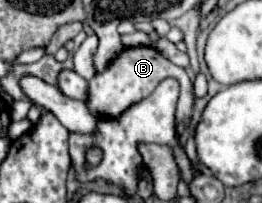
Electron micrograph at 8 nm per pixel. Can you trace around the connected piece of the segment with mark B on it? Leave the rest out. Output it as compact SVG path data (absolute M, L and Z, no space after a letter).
M136 46L136 48L124 48L114 62L110 62L110 66L102 72L96 74L90 82L90 98L88 98L88 108L94 116L106 116L106 118L116 118L118 114L122 114L130 104L140 102L142 98L146 98L156 88L156 86L166 77L176 78L180 82L180 100L178 100L178 108L176 108L176 120L178 120L178 134L182 134L184 126L180 122L184 122L190 114L192 114L192 106L194 106L194 94L192 94L192 82L188 78L188 74L184 72L184 68L172 64L168 58L164 58L156 48L148 48L148 46Z

